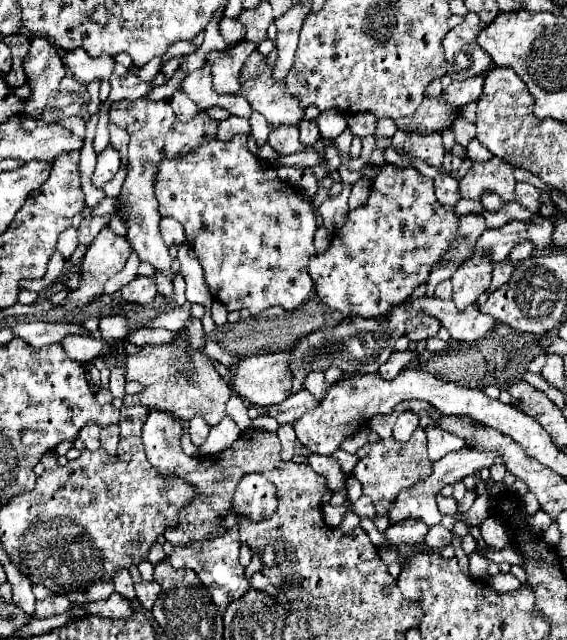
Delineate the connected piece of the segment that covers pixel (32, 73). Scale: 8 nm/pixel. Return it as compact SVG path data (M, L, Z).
M35 36L31 40L31 50L23 60L27 82L33 86L31 104L27 106L27 116L41 114L52 92L57 91L59 82L67 75L67 69L57 48L49 38Z

